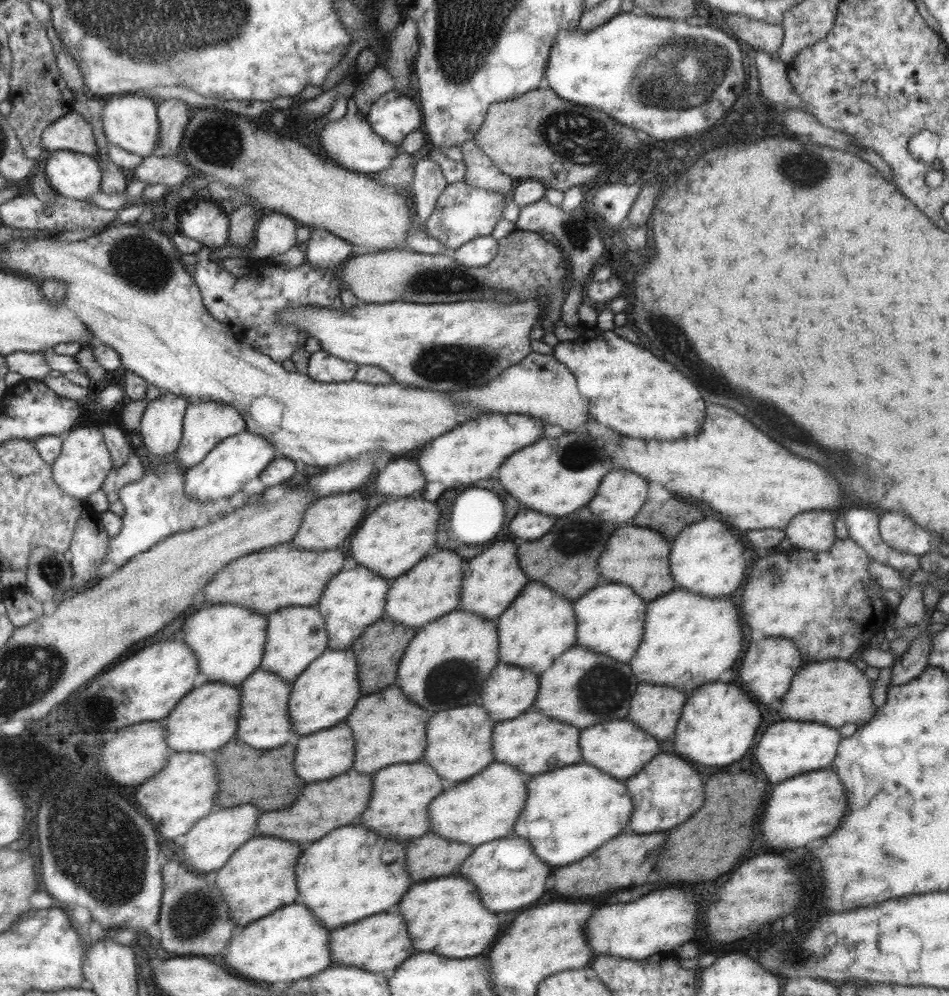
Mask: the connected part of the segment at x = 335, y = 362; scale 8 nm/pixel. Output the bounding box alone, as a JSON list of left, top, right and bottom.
[307,349,359,383]

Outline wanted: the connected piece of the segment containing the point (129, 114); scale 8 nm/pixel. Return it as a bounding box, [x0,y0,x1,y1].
[102,92,159,159]

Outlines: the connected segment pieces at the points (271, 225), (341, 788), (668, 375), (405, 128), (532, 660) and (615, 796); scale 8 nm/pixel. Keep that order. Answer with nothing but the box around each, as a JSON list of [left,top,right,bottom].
[[248,212,297,260],[258,768,372,844],[553,329,706,441],[366,91,422,145],[498,581,578,675],[513,761,634,866]]

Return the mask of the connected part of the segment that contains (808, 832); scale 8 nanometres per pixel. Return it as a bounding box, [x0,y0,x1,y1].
[762,768,848,850]

